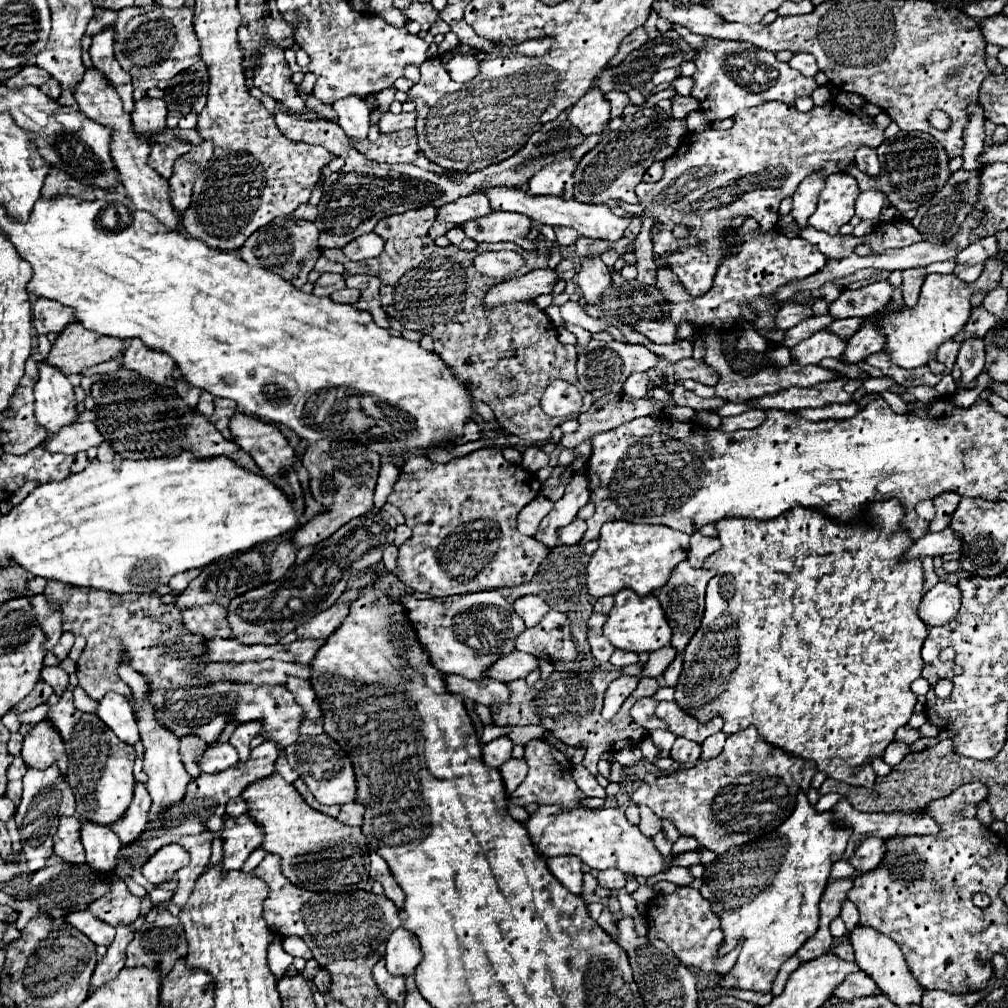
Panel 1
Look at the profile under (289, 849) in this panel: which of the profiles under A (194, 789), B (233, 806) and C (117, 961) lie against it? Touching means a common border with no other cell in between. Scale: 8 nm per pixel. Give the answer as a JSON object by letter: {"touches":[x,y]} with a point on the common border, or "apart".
{"A":{"touches":[254,781]},"B":{"touches":[246,802]},"C":"apart"}

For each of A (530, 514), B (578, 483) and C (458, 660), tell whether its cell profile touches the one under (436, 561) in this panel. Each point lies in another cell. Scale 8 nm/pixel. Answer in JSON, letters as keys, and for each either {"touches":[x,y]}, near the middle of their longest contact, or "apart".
{"A":{"touches":[518,515]},"B":{"touches":[541,542]},"C":{"touches":[466,593]}}

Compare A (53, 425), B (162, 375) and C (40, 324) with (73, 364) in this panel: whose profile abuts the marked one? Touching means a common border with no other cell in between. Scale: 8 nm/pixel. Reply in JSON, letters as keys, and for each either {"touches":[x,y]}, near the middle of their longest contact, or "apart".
{"A":{"touches":[55,367]},"B":{"touches":[123,350]},"C":{"touches":[66,326]}}

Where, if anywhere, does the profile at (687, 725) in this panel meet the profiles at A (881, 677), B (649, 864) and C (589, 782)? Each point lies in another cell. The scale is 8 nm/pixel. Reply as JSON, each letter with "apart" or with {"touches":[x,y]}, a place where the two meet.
{"A":{"touches":[696,717]},"B":"apart","C":"apart"}

